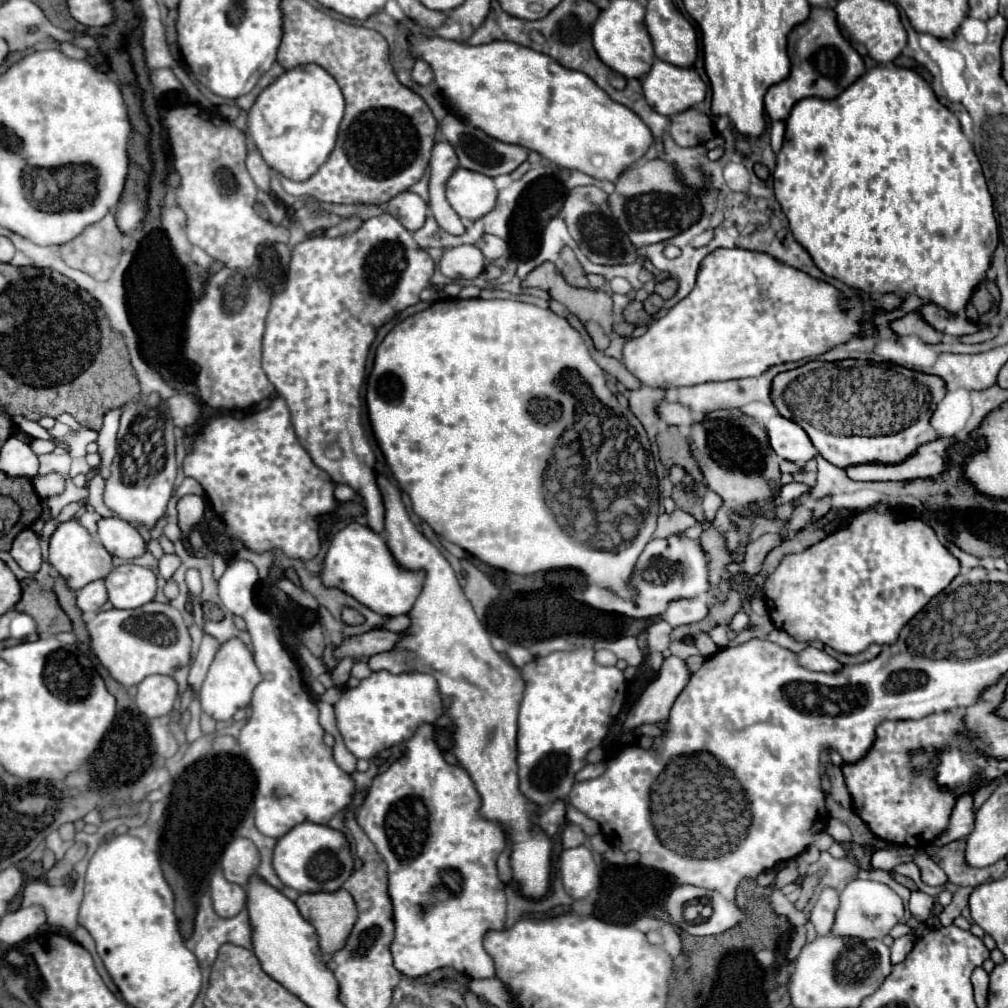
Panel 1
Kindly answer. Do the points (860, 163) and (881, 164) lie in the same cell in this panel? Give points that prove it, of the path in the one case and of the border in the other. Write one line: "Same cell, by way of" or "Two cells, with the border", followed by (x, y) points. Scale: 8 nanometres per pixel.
Same cell, by way of (871, 160)

